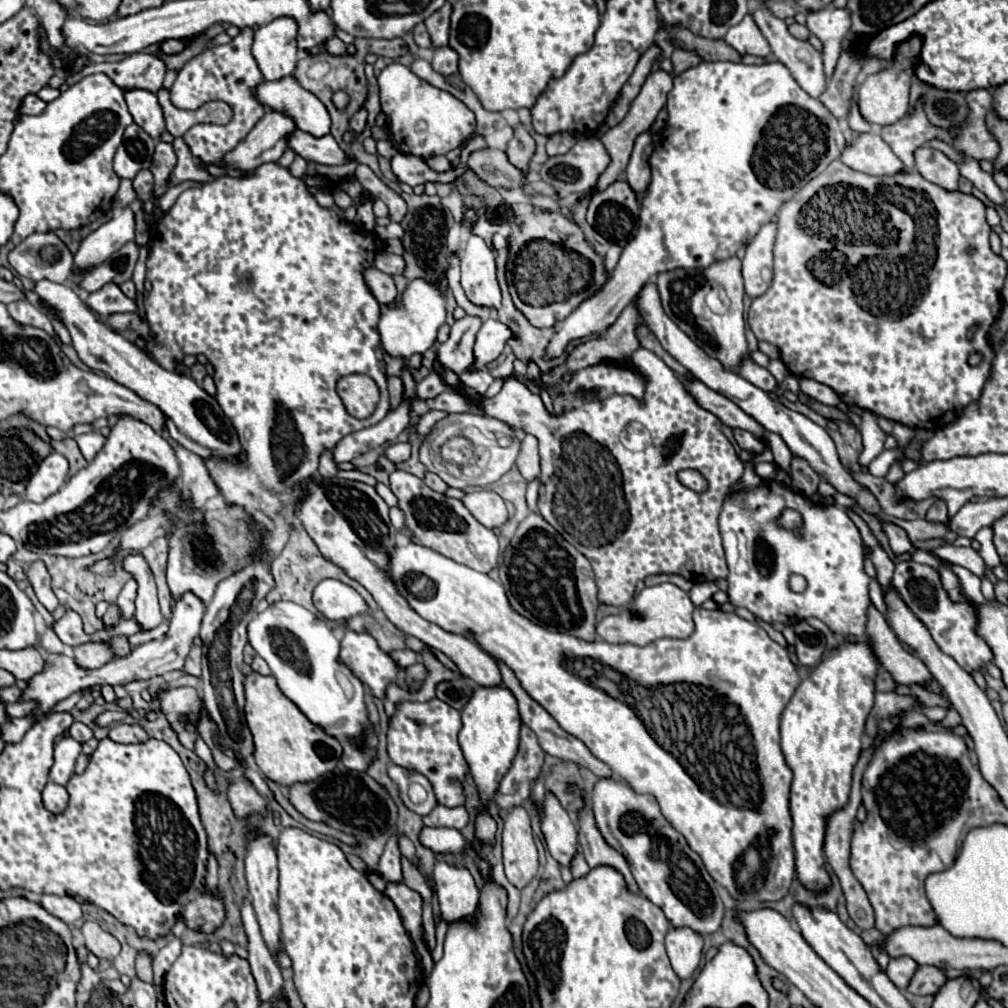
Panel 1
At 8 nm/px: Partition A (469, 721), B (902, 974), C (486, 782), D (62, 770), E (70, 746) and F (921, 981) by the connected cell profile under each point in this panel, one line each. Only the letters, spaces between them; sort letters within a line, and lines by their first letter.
A C
B
D E
F

